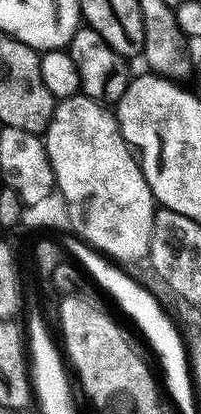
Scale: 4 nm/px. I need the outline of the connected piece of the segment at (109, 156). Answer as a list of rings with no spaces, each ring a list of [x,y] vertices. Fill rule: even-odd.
[[[81,93],[61,100],[45,129],[46,152],[52,161],[56,191],[66,199],[72,227],[96,251],[114,261],[150,254],[156,200],[142,172],[142,164],[118,127],[113,110]]]

